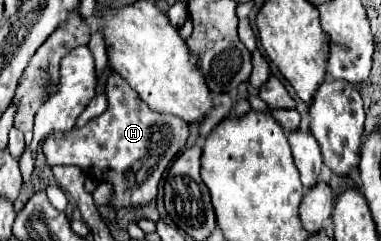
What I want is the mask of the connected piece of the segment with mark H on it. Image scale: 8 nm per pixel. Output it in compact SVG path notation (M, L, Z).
M111 69L103 91L109 101L105 113L81 129L51 132L43 141L43 153L49 165L77 165L95 183L109 183L113 187L109 207L143 207L157 197L163 171L187 143L189 125L179 117L151 111L119 77Z

